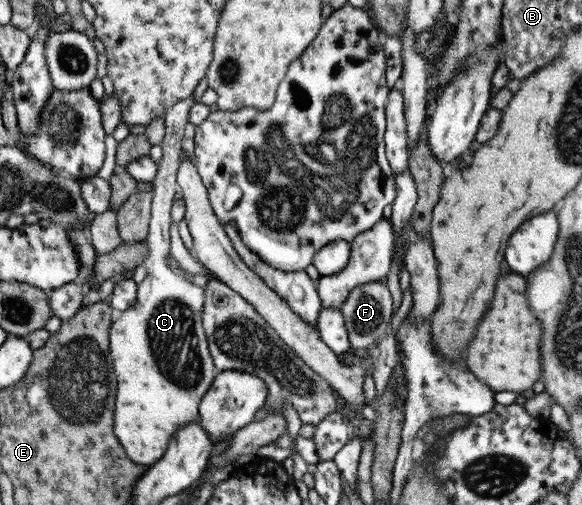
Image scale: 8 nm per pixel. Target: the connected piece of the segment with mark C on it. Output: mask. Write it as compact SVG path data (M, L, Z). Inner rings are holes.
M191 95L191 97L171 106L164 115L166 134L161 142L162 158L158 164L156 176L152 181L154 184L152 210L148 237L144 239L148 247L148 254L143 263L147 268L147 275L138 284L135 303L123 311L121 320L112 322L109 330L112 369L117 375L117 387L119 387L119 391L116 393L113 432L129 459L147 467L154 465L163 457L171 439L180 427L197 419L201 398L211 387L217 374L202 326L202 309L205 301L204 288L185 280L182 276L177 276L167 265L167 259L170 255L170 222L172 221L170 211L175 200L175 193L179 191L176 177L180 166L182 139L186 125L189 123L190 109L196 103L194 96Z

